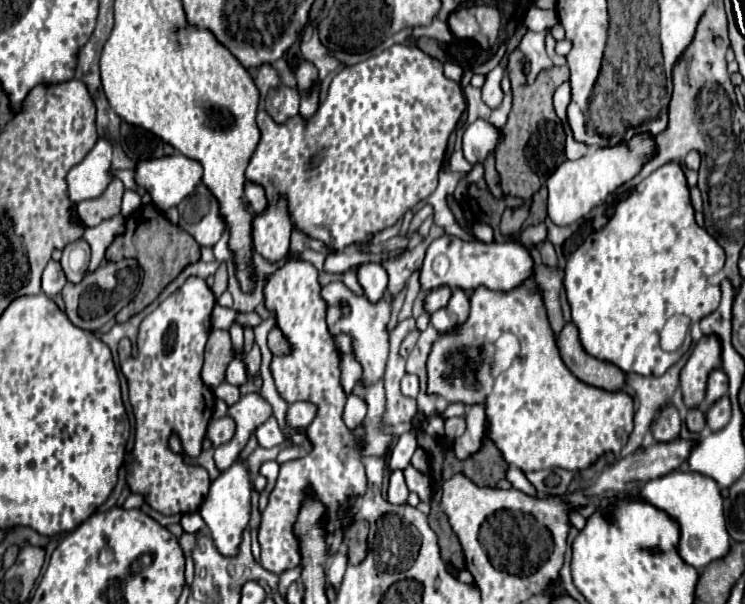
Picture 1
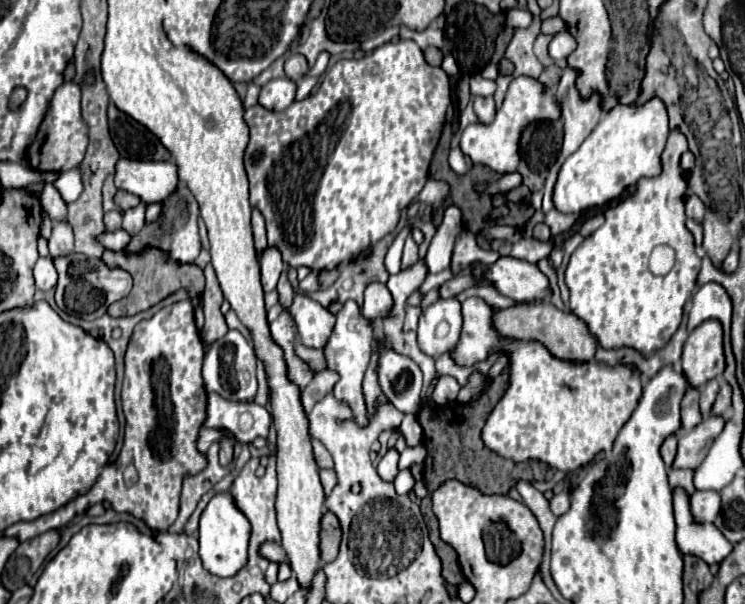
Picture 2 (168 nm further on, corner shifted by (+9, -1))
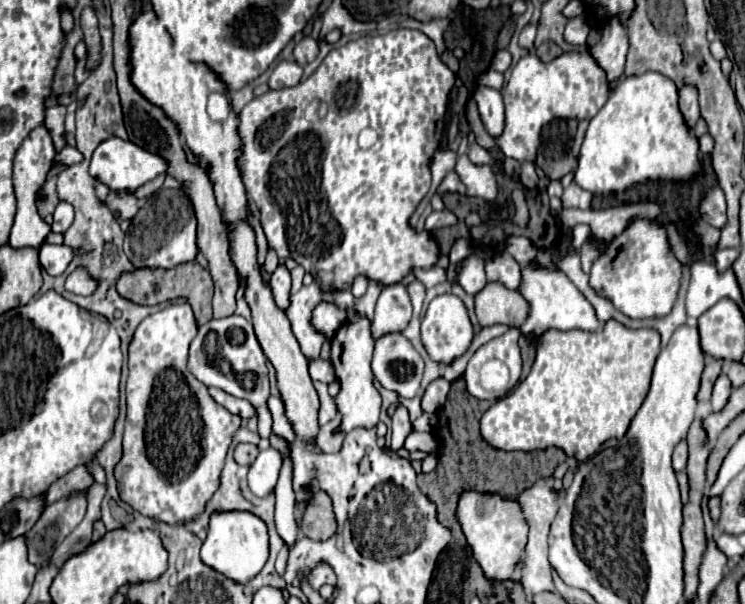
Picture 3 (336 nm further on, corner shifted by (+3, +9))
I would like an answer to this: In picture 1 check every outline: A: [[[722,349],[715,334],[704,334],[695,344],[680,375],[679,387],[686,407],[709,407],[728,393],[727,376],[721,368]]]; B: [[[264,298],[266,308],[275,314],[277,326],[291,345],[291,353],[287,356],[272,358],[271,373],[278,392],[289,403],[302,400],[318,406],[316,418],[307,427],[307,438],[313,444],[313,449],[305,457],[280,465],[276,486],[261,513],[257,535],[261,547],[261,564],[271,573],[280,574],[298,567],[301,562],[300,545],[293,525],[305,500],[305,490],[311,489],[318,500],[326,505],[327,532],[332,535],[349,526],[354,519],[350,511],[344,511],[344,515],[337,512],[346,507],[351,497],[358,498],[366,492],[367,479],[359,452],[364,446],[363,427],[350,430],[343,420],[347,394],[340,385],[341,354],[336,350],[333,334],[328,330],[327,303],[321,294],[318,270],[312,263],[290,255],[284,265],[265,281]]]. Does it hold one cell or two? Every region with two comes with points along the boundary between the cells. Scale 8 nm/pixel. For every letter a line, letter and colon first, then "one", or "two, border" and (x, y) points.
A: two, border (720, 368), (716, 368), (706, 379), (703, 404)
B: one

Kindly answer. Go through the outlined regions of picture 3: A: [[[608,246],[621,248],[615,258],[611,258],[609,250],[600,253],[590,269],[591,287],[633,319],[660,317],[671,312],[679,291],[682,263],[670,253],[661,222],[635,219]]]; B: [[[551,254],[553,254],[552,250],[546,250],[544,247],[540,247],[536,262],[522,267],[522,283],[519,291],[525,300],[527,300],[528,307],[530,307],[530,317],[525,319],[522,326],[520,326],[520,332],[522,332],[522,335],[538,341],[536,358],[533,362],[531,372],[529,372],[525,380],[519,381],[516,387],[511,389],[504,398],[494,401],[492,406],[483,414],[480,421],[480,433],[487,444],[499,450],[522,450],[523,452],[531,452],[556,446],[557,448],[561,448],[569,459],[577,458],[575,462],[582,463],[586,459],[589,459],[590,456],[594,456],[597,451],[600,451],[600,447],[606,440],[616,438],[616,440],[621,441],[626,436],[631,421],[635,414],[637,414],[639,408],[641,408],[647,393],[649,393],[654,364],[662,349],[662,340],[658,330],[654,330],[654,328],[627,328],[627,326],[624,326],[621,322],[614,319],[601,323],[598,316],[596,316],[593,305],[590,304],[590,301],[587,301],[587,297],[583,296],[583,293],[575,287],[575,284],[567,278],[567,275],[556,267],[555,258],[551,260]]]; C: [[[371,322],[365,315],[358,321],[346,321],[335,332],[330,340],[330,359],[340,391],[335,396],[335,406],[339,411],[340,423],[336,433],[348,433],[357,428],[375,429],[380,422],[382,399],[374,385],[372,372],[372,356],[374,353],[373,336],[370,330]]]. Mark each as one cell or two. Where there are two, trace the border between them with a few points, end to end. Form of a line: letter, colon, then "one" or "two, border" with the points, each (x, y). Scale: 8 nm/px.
A: one
B: two, border (602, 323), (601, 327), (595, 330), (547, 329), (537, 340)
C: one

